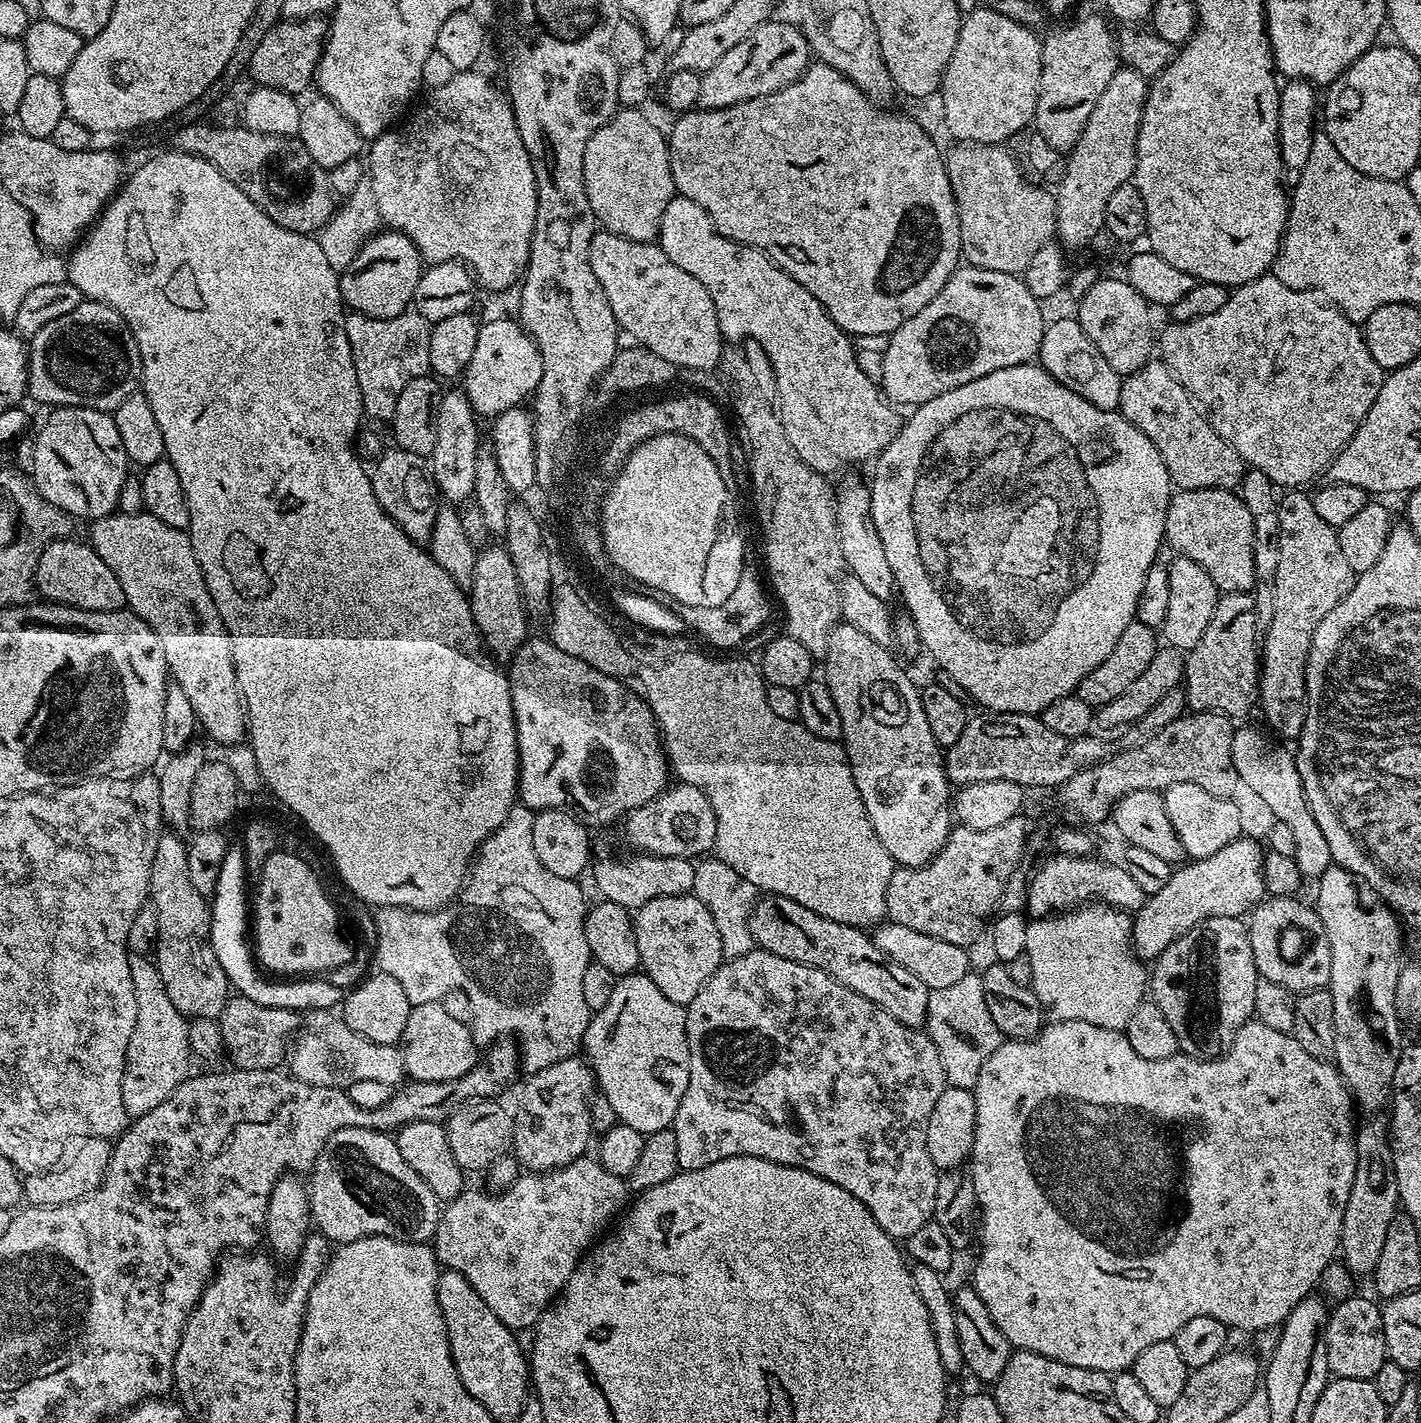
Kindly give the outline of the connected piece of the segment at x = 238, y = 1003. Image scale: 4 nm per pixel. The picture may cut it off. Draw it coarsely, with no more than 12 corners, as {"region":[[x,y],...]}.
{"region":[[229,995],[218,1019],[227,1059],[279,1069],[301,1013]]}

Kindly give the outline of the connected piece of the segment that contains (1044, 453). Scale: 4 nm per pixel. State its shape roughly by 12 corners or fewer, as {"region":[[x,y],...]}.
{"region":[[1032,362],[919,405],[871,516],[921,645],[1039,714],[1174,485]]}

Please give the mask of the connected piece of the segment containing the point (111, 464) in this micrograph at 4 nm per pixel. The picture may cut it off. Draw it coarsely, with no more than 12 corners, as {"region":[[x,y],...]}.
{"region":[[53,407],[30,483],[88,522],[129,479],[111,414]]}

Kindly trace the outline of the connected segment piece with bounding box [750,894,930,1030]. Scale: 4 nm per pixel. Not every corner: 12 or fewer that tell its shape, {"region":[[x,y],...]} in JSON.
{"region":[[757,899],[755,947],[820,968],[906,1026],[930,989],[865,929]]}

